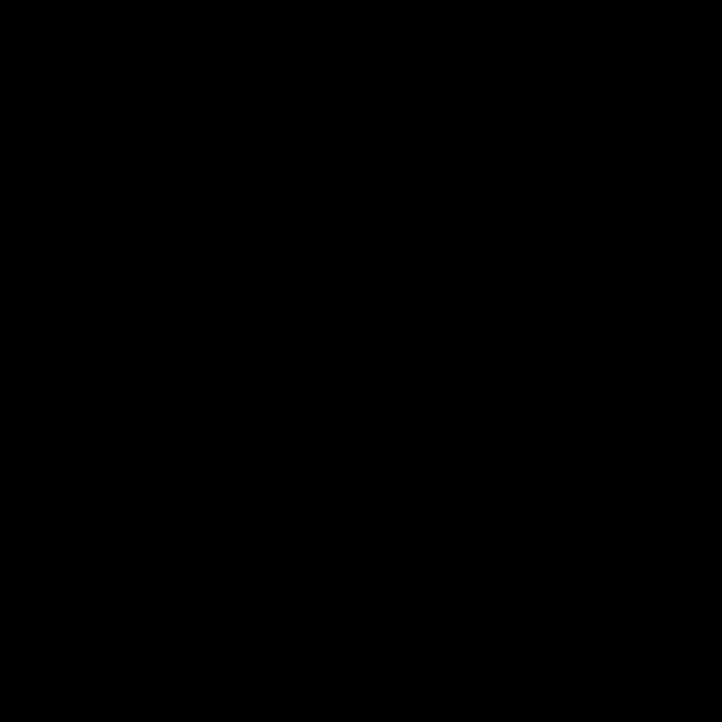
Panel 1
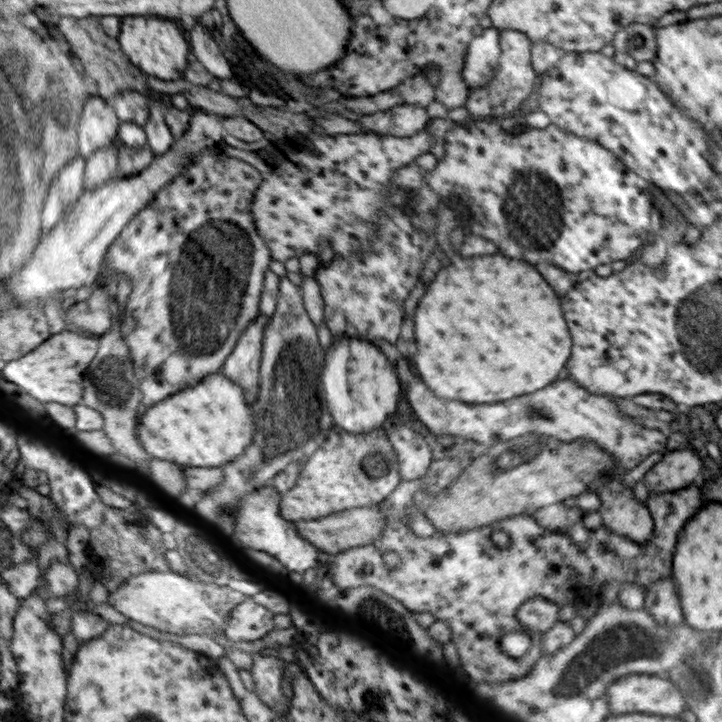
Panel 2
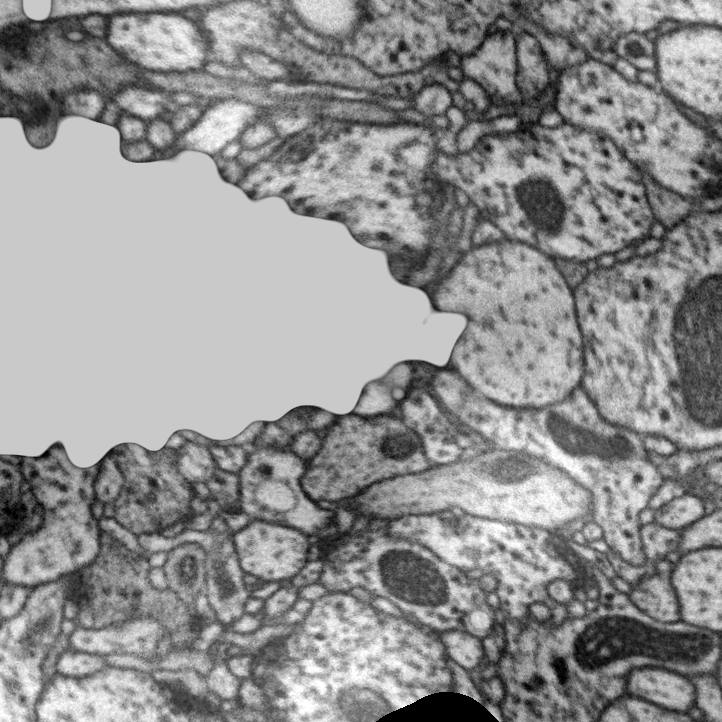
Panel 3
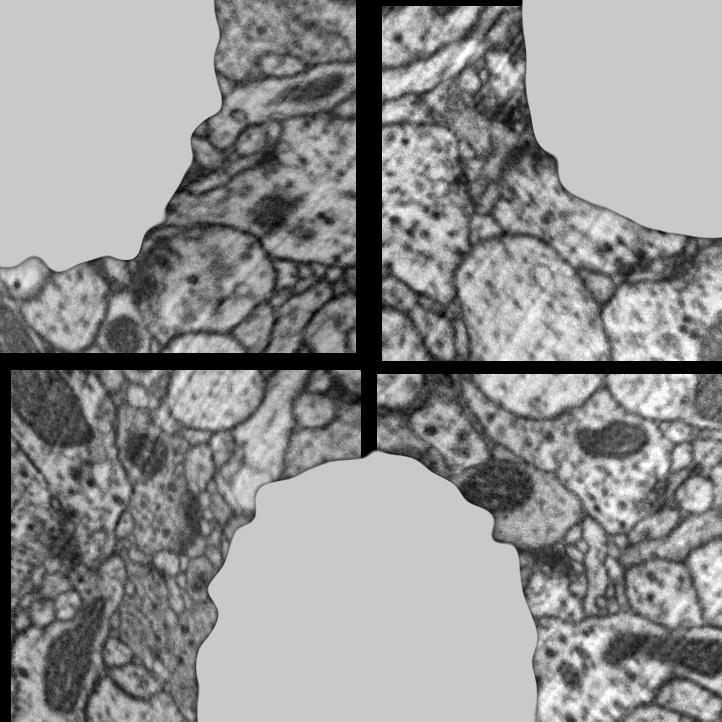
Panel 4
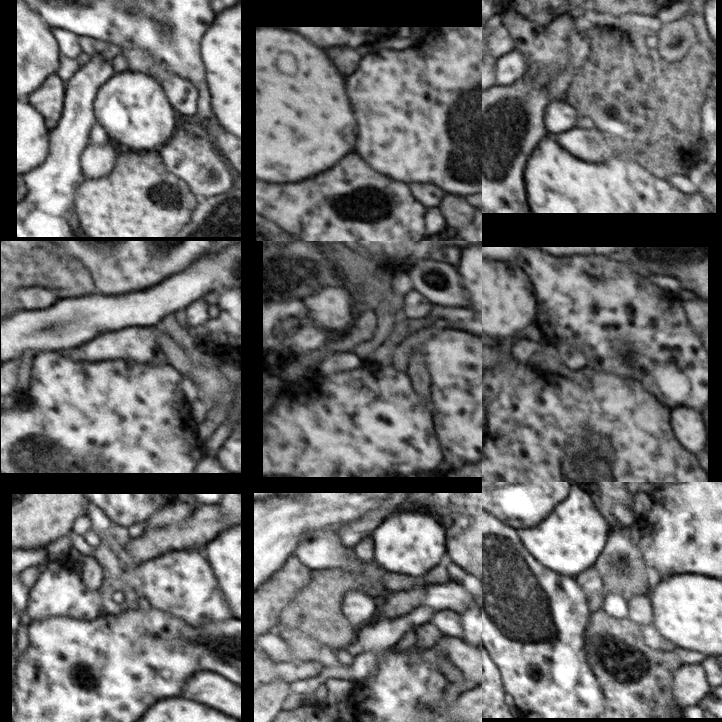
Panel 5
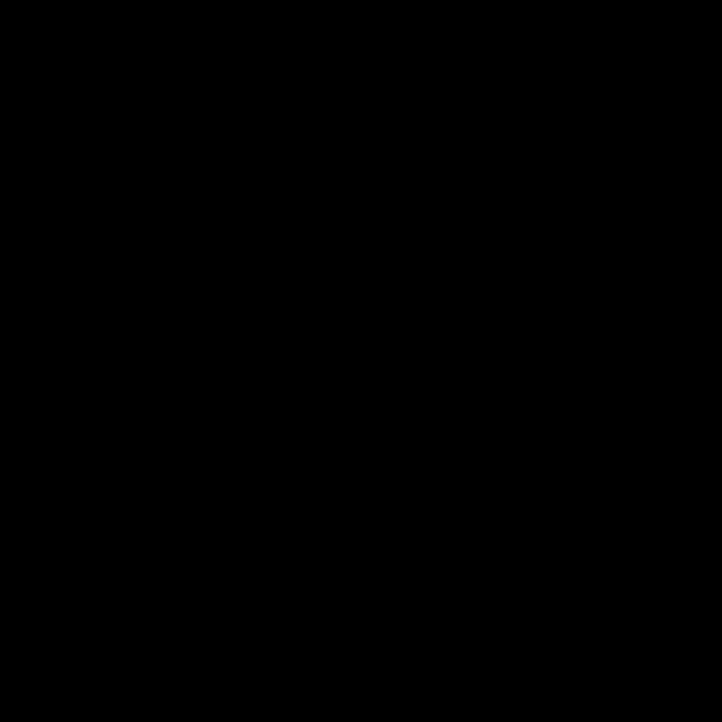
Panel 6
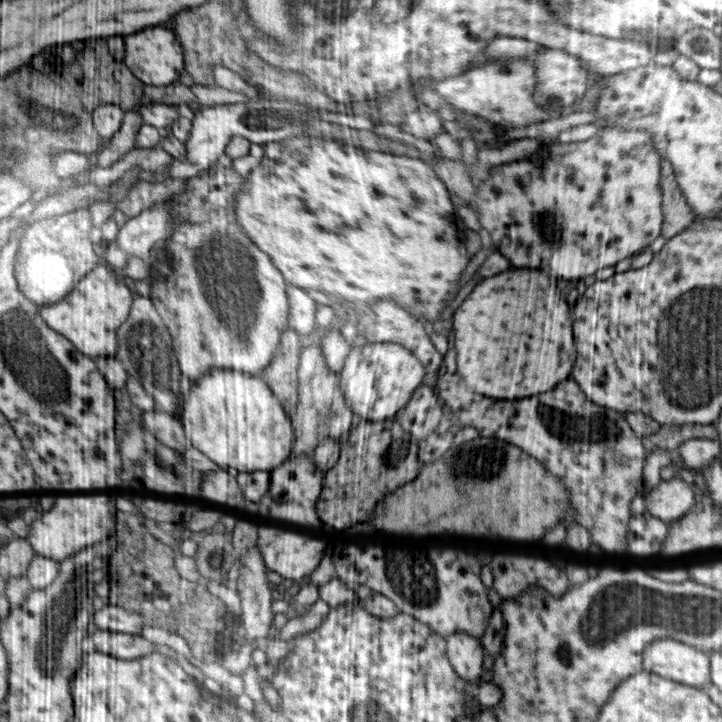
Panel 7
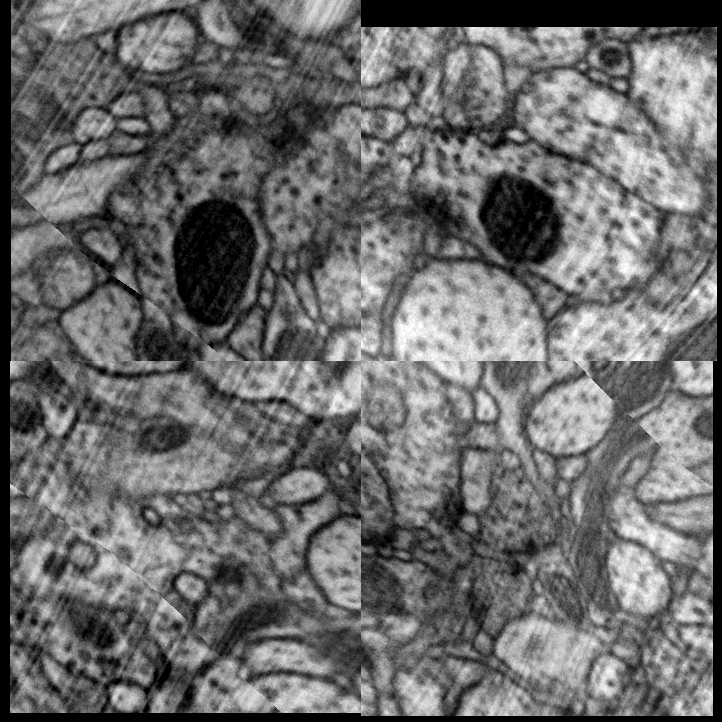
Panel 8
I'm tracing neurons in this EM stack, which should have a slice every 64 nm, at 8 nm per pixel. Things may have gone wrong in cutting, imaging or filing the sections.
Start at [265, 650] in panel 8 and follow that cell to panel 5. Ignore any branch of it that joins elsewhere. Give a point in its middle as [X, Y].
[214, 689]

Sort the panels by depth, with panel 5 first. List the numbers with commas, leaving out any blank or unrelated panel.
5, 4, 7, 3, 2, 8

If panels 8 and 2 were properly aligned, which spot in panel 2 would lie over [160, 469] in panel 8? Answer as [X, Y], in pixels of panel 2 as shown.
[519, 484]

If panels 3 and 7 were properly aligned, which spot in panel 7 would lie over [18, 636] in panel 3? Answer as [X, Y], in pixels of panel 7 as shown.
[50, 611]

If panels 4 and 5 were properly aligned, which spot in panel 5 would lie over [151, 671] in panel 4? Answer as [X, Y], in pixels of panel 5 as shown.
[606, 132]

